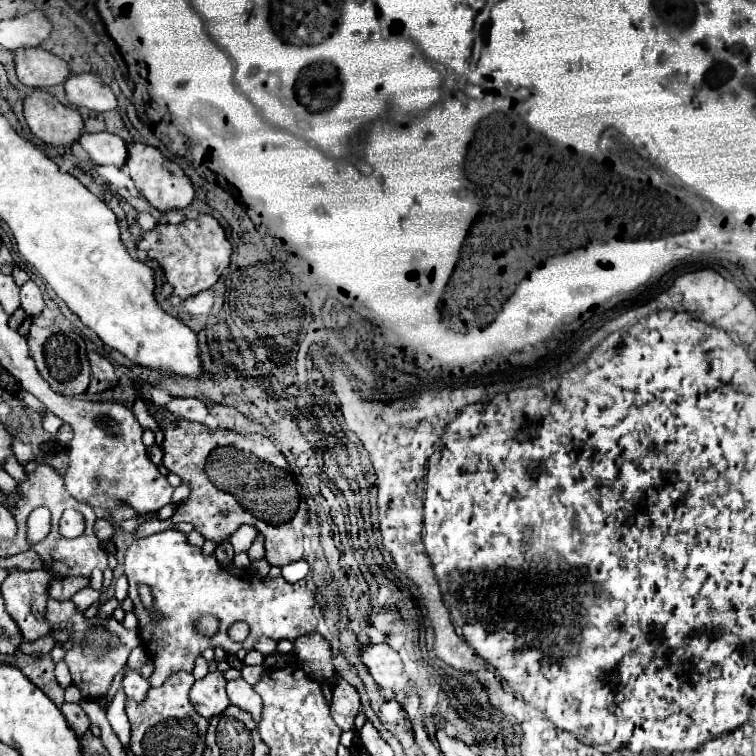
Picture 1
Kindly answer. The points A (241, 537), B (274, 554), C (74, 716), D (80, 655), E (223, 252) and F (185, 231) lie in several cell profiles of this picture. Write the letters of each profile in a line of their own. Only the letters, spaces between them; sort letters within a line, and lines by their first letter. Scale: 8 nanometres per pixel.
A
B
C
D
E F

